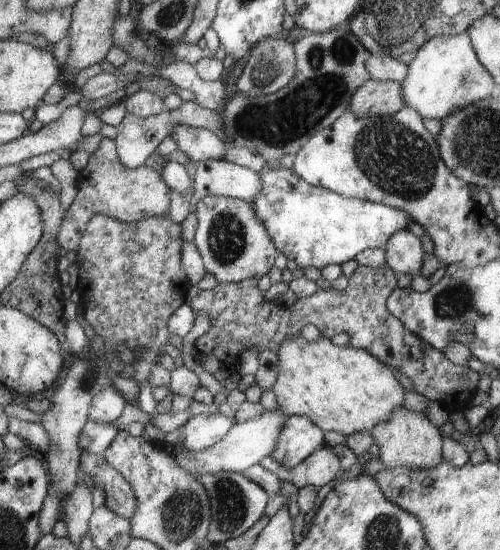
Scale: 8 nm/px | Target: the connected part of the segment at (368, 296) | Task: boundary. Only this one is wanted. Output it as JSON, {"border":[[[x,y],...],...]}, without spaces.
{"border":[[[383,263],[378,267],[365,267],[359,265],[353,275],[348,278],[348,286],[344,290],[319,289],[314,290],[314,295],[297,300],[291,306],[275,304],[274,301],[266,300],[264,293],[257,288],[258,280],[248,278],[240,283],[218,283],[210,291],[204,291],[197,286],[191,286],[186,302],[196,313],[204,312],[211,317],[211,328],[203,336],[200,336],[195,343],[200,354],[213,355],[227,369],[231,376],[239,373],[240,356],[245,349],[256,348],[257,350],[270,350],[278,352],[282,342],[290,338],[291,334],[299,334],[299,330],[306,324],[314,324],[323,337],[333,338],[335,334],[345,332],[350,338],[350,347],[371,352],[382,363],[392,366],[395,370],[411,378],[417,393],[422,394],[431,402],[438,402],[449,411],[465,410],[471,406],[477,383],[480,375],[469,369],[468,366],[454,365],[442,351],[437,350],[428,342],[425,342],[417,334],[413,333],[388,310],[387,300],[391,291],[397,288],[398,275],[389,266]]]}

